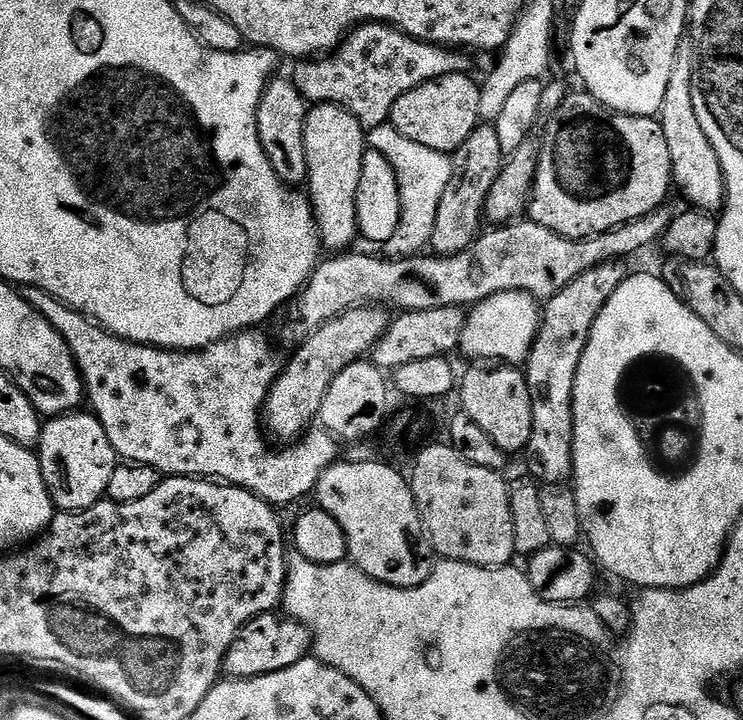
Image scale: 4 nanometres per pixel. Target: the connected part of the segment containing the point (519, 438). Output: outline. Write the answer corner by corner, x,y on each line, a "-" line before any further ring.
472,366
459,381
459,392
462,411
474,418
474,422
478,422
478,426
482,426
506,454
523,453
527,449
532,429
532,395
528,377
519,367

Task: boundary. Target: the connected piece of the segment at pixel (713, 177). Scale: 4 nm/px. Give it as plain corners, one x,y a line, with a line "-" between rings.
685,38
678,46
674,70
670,70
670,83
666,86
666,98
662,98
659,122
670,146
672,178
678,192
680,188
681,194
692,203
689,205
693,209
715,213
724,207
724,175
718,162
718,154
714,154
714,146
710,146
710,138
706,138
706,130
702,130
698,114
694,114
692,82
695,74
696,48
691,39

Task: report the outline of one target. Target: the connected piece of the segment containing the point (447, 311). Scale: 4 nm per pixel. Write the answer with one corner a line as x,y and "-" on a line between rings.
463,307
435,308
434,310
418,310
417,312
401,311
400,316
391,321
370,353
371,363
381,370
395,370
406,362
417,361
418,358
434,358
455,353
460,346
466,312

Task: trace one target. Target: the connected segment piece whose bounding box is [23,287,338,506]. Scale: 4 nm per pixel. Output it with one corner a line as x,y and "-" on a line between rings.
25,287
23,289
24,297
30,301
41,314
55,326
64,336
68,349
72,351
72,357
76,360
76,366
80,369
80,376
84,380
84,391
86,393
87,403
90,405
91,411
102,422
102,426
106,430
106,438
110,438
110,446
116,451
117,457
121,461
131,462
136,466
143,466
145,469
151,470
153,473
169,476
198,476
201,478
211,478
217,482
233,485
237,488
246,488
253,492
255,496
261,496
263,500
268,501
273,506
281,506
280,504
292,504
295,500
300,500
304,495
315,493
318,478
330,465
337,463
336,447
338,441
331,432
325,432
323,427
316,426
304,433
295,442
289,443
287,446
280,446
277,452
271,452
264,445
265,433
262,431
262,413
264,403
268,397
268,392
272,388
272,383
280,376
282,367
282,356
272,349
272,344
266,337
260,333
260,330
245,330
235,333
231,336
225,336
222,340
215,340
212,344
205,345
204,348
195,350
169,350
167,348
154,348
151,344
134,344
130,340
124,340
121,336
115,336
113,332
108,332
101,328
95,320
87,317
82,312
70,308
58,298
54,298
46,290
41,288

